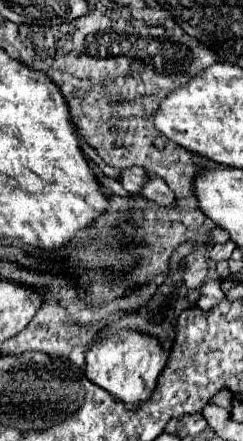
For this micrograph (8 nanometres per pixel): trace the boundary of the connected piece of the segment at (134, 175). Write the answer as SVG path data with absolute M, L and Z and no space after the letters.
M130 167L130 169L122 169L120 171L120 183L128 193L140 193L146 177L144 177L144 169L142 167Z

